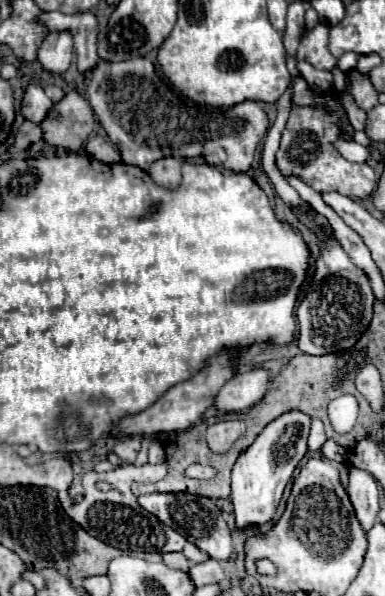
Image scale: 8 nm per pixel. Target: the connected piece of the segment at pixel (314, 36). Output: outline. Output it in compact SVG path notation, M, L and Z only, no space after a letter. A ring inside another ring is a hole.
M317 23L313 29L305 31L301 39L301 49L295 53L297 61L307 61L315 69L335 69L337 57L331 55L329 47L329 27L323 23Z

